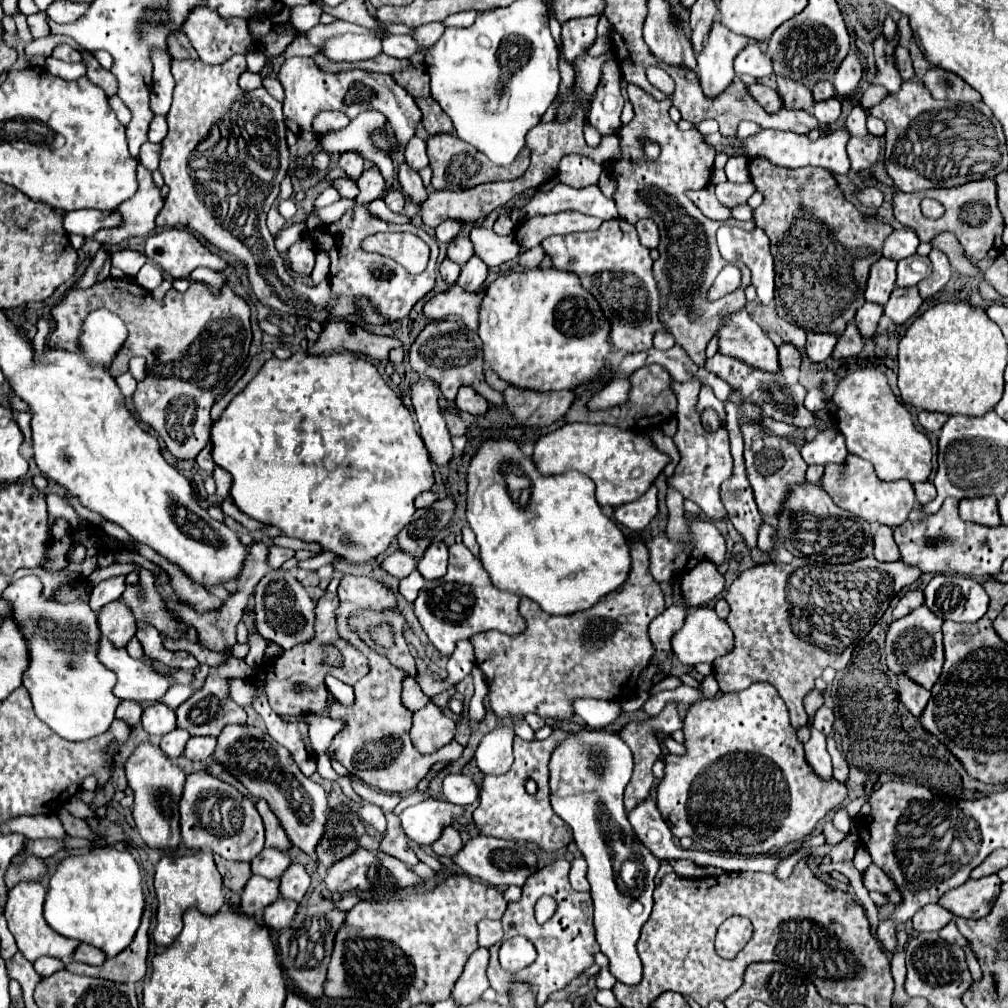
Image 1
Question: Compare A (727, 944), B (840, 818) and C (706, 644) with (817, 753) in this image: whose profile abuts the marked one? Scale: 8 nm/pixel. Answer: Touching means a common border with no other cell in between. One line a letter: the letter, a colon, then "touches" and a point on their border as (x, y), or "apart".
A: apart
B: apart
C: apart

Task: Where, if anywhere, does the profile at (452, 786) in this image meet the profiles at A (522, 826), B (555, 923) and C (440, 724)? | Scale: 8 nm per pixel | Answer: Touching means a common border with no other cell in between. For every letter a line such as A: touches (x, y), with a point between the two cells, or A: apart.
A: touches (479, 790)
B: apart
C: apart

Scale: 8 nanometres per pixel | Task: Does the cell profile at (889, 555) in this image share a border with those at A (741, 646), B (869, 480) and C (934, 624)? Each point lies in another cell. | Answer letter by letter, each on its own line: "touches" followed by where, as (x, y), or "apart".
A: touches (884, 561)
B: touches (886, 525)
C: apart

